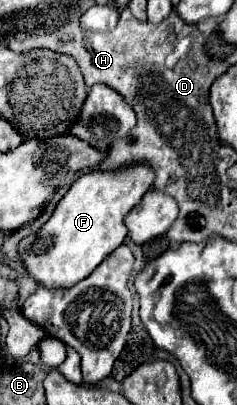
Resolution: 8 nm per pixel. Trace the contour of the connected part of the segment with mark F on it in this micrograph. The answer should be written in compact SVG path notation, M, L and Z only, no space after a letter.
M135 165L135 167L129 167L127 171L119 171L119 173L87 173L87 175L79 177L71 185L71 189L65 193L65 197L57 203L51 219L35 235L29 235L19 243L19 259L25 267L25 271L29 273L29 277L33 277L39 285L43 285L47 289L67 289L67 287L79 283L81 279L85 279L87 275L91 275L93 269L109 253L113 253L113 249L119 243L125 241L127 229L123 225L123 217L149 191L151 183L153 183L153 171L147 169L145 165Z

